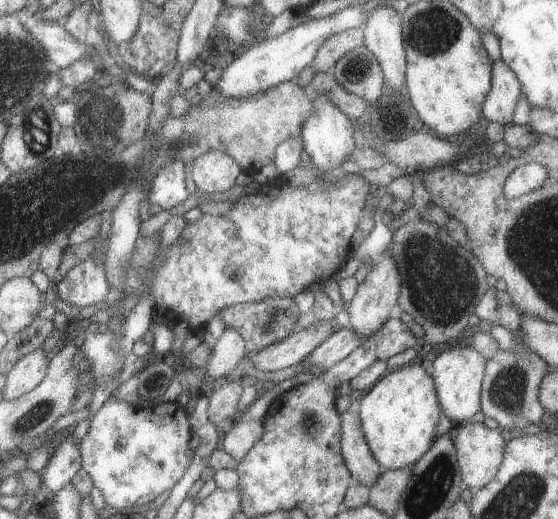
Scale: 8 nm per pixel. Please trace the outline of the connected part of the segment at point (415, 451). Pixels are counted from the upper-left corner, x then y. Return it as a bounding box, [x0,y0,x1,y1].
[358,366,442,470]

